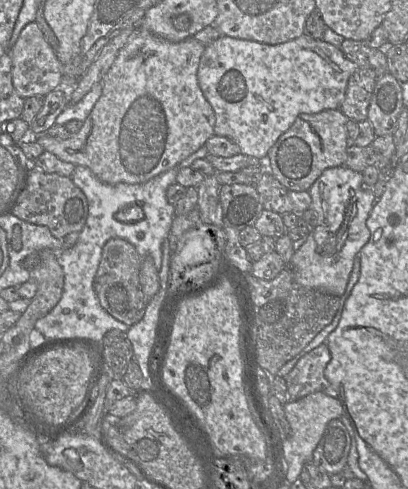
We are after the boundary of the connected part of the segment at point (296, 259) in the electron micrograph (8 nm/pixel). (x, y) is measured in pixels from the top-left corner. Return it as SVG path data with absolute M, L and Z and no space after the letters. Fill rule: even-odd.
M344 165L324 170L321 176L313 183L308 192L312 198L311 208L318 214L317 225L310 232L305 243L294 252L289 263L297 283L338 297L344 294L351 275L353 262L359 256L361 249L369 238L367 219L377 201L373 187L364 182L361 172L351 170Z

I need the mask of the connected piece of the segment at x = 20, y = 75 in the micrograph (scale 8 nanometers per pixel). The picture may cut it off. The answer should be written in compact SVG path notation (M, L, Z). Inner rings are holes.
M36 22L28 23L22 29L9 53L12 58L12 83L20 97L26 99L32 96L46 96L51 91L64 87L63 64Z

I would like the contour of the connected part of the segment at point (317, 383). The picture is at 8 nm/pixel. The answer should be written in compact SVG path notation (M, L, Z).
M326 343L305 354L285 378L287 385L286 403L294 402L314 392L323 392L339 399L339 393L324 375L331 360Z

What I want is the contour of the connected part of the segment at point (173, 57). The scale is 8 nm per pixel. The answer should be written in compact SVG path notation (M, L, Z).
M137 25L133 35L130 37L126 45L119 51L114 63L103 77L101 96L95 103L89 116L83 122L83 126L80 131L76 134L71 134L70 138L64 140L48 135L31 137L35 137L35 141L41 145L44 150L53 153L59 159L72 163L76 166L82 165L88 167L100 181L107 184L141 184L162 173L165 173L166 171L176 167L181 161L195 153L202 146L205 146L207 140L215 135L215 114L210 103L203 95L197 77L200 59L205 48L206 46L196 40L194 37L189 37L180 42L170 42Z

